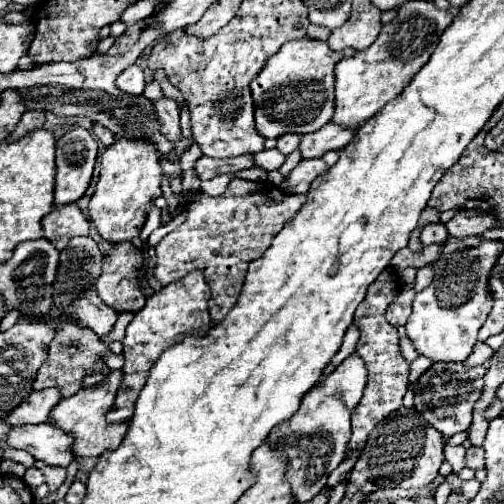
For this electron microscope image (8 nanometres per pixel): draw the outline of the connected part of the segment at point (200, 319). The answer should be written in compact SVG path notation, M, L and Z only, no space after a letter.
M193 270L185 278L181 278L179 282L167 284L163 290L155 292L147 300L145 308L135 312L133 320L127 326L127 334L123 338L125 378L123 378L123 384L117 392L115 406L107 414L109 422L123 422L133 416L137 396L147 382L149 370L155 364L155 360L163 354L165 348L169 348L175 342L181 342L185 334L205 334L211 328L211 318L209 318L209 308L207 308L209 296L211 296L211 292L209 292L209 284L203 278L203 272Z

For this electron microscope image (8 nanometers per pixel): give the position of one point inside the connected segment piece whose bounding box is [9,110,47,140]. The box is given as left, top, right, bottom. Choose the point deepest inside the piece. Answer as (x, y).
(32, 119)

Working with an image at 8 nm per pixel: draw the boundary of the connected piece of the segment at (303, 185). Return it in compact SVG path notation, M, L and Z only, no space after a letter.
M315 158L315 160L303 160L285 180L283 180L283 188L289 186L295 190L295 194L307 194L311 182L321 176L321 172L325 172L325 168L329 168L325 164L323 158Z

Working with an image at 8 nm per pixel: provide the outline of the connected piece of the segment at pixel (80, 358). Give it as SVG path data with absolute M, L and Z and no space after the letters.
M59 320L57 322L57 334L49 346L47 360L43 362L43 366L37 372L33 388L35 390L59 388L61 398L69 398L69 396L77 394L83 388L83 378L89 370L93 370L93 372L103 370L103 362L99 360L99 356L105 350L109 350L109 346L105 342L101 342L101 338L95 336L91 330L77 328L77 324L73 324L73 320Z

